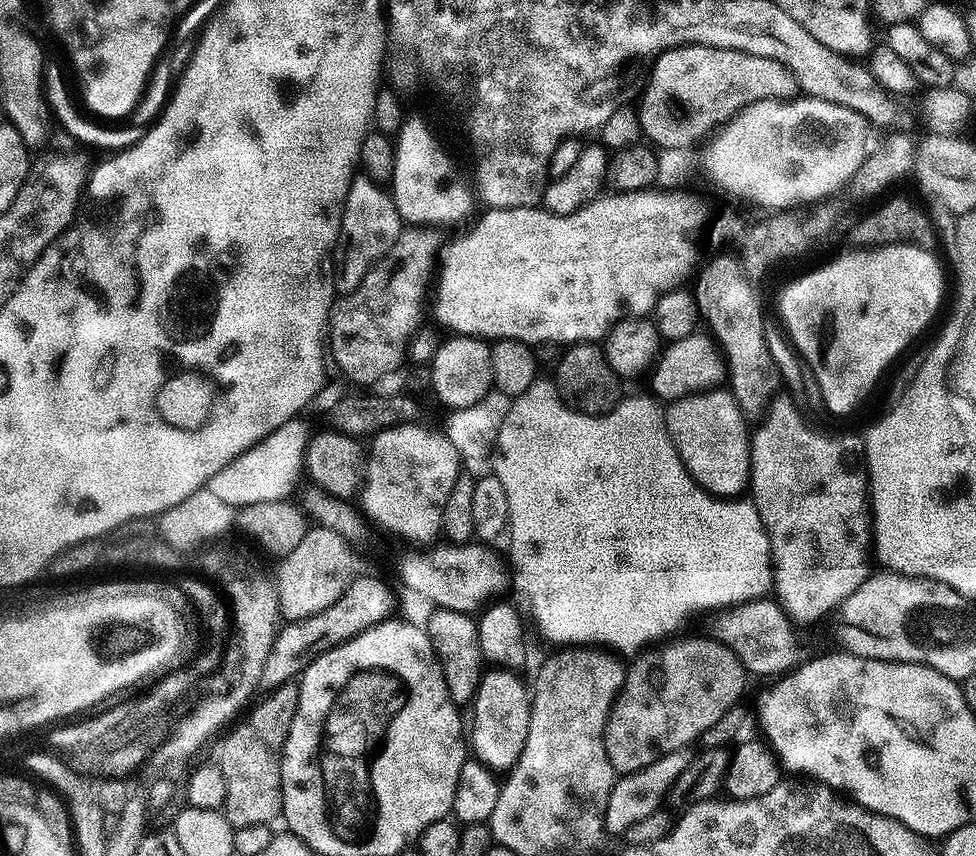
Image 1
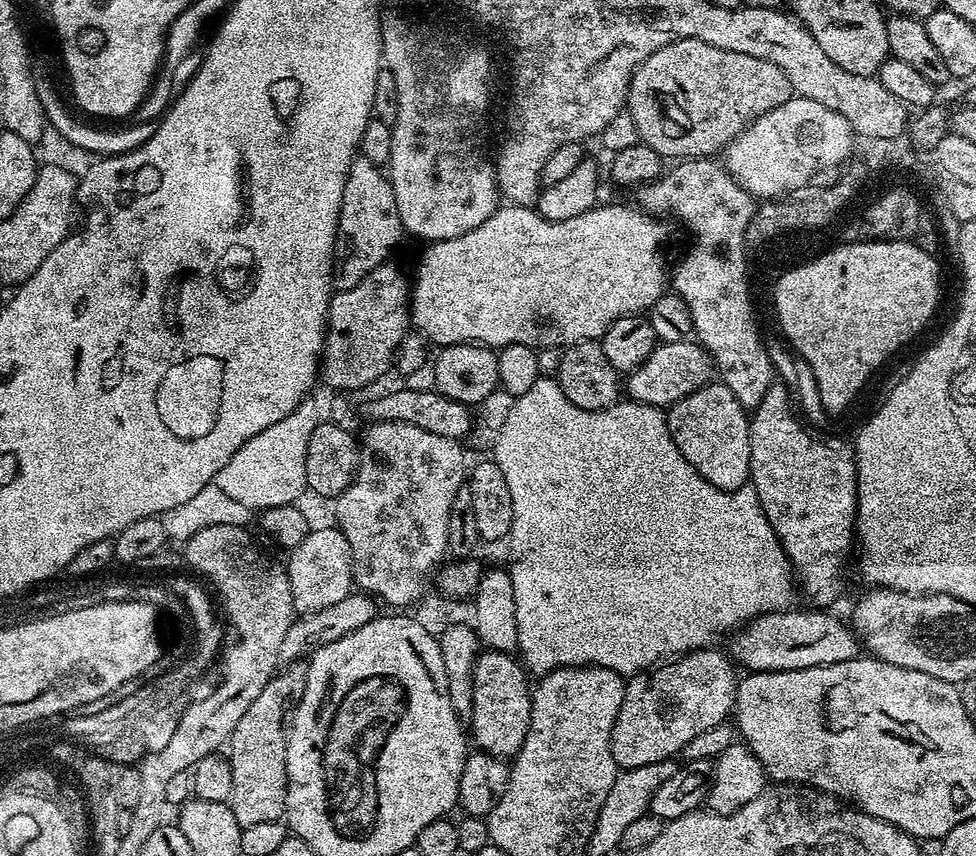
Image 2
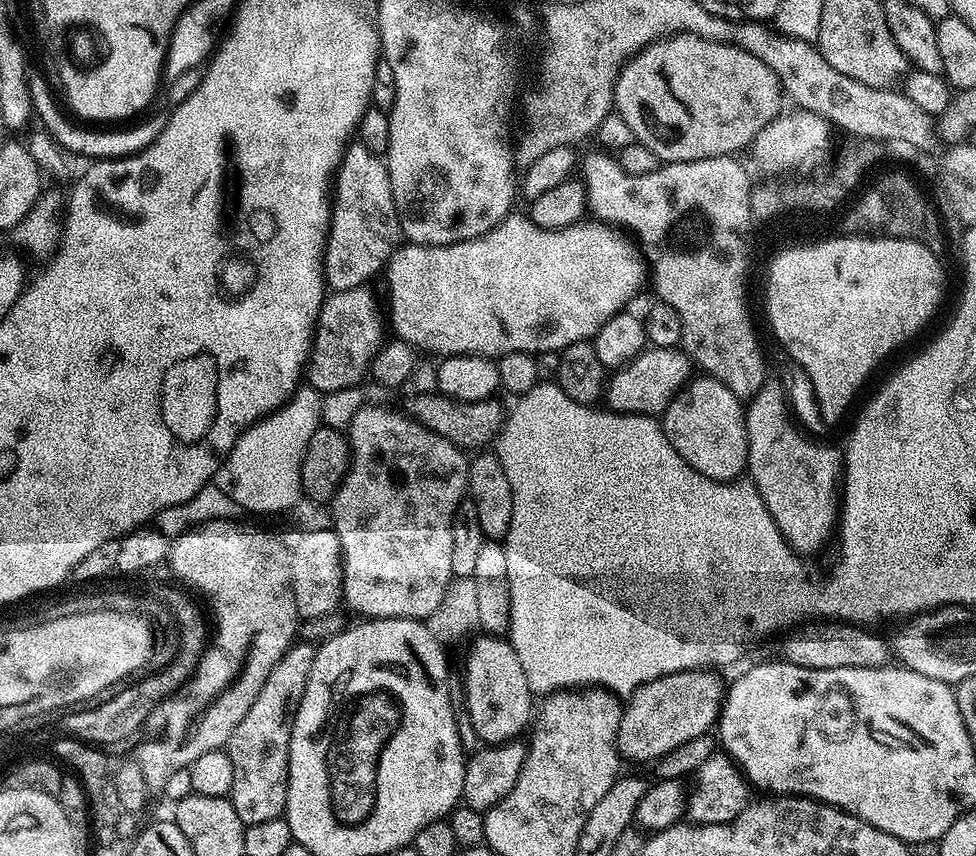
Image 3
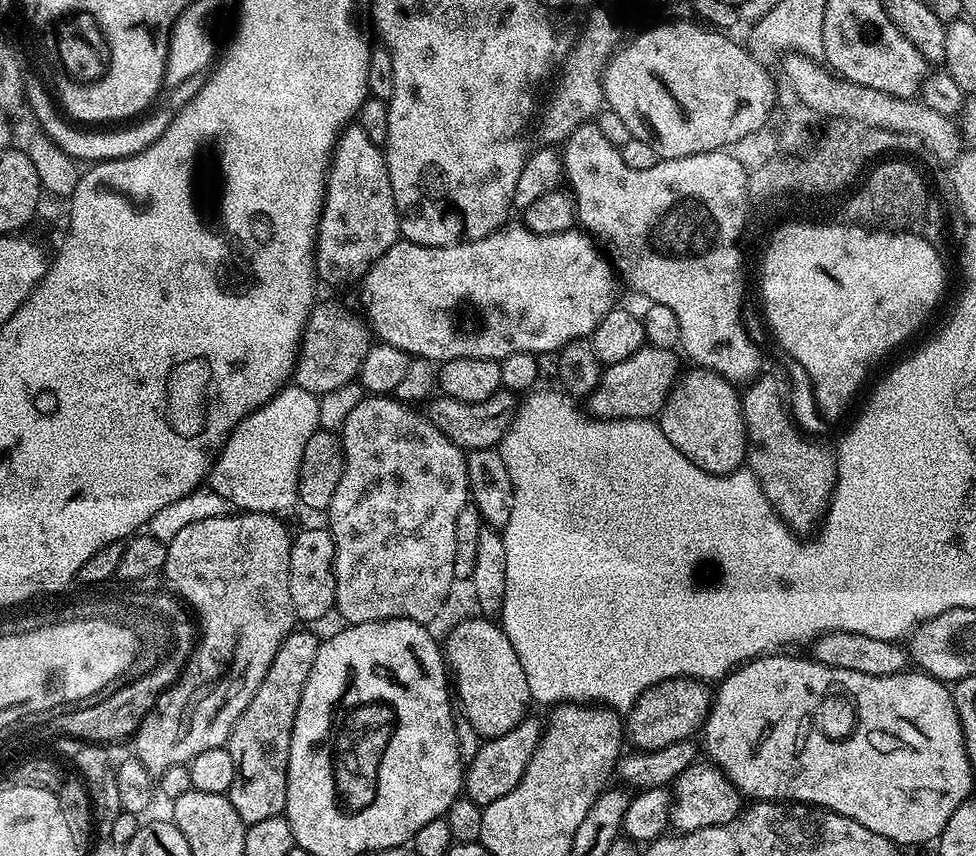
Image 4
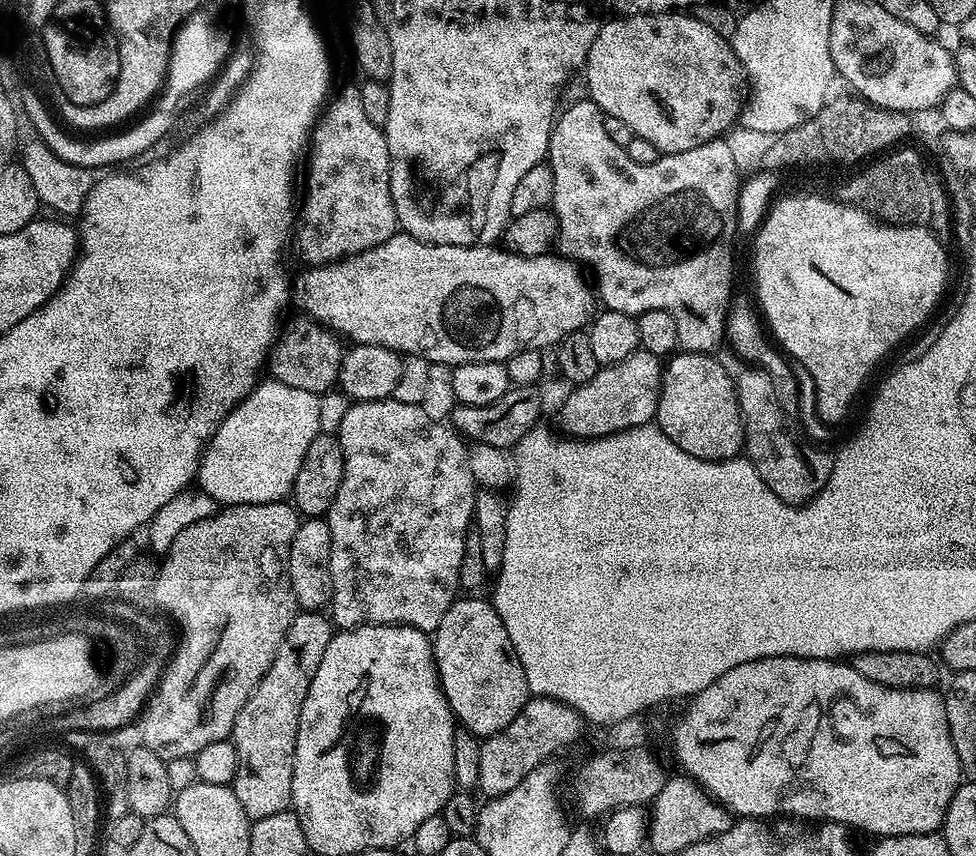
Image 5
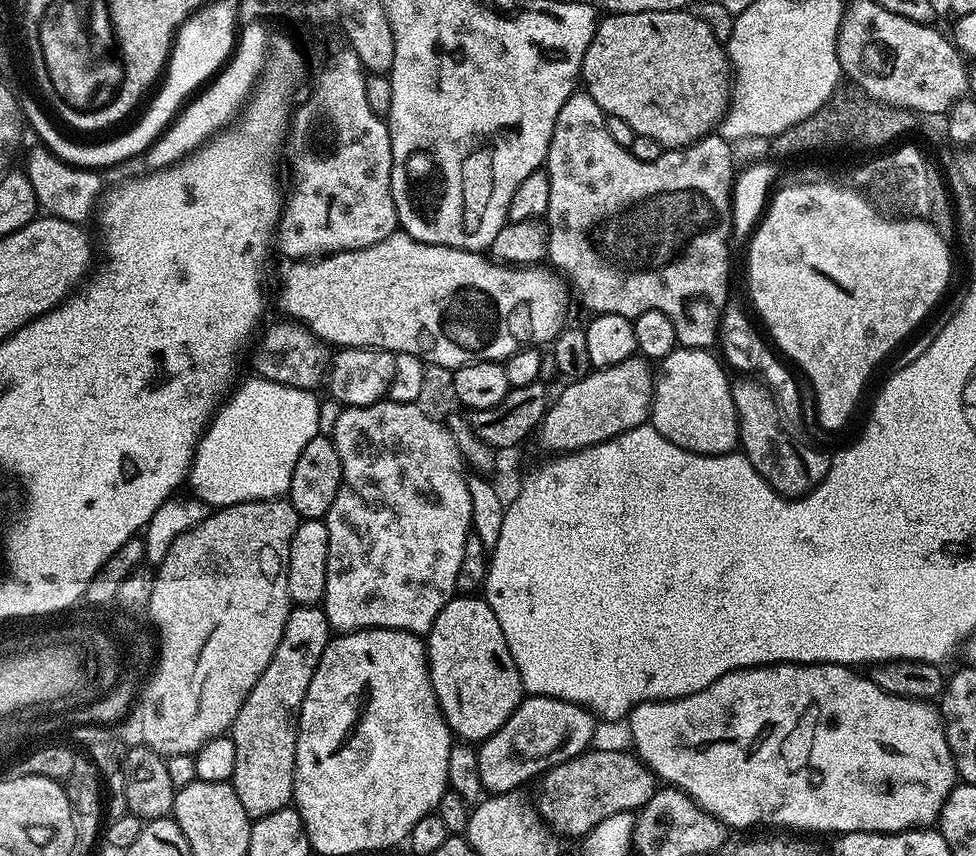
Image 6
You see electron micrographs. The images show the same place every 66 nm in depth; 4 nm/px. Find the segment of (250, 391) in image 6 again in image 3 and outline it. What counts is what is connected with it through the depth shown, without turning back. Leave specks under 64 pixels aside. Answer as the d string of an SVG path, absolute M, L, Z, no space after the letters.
M297 387L280 408L244 429L214 477L222 494L230 494L245 513L284 512L302 500L300 467L314 430L322 424L321 399L321 393L313 387Z

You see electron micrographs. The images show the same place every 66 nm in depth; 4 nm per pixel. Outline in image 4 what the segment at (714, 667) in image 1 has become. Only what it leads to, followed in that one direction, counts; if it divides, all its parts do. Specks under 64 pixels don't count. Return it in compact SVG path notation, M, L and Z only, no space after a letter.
M667 680L661 684L653 684L636 698L636 705L626 714L626 740L632 743L633 749L641 752L653 752L662 746L670 746L679 740L687 740L695 737L704 727L704 721L708 719L708 712L712 708L713 689L707 688L708 684L703 680Z

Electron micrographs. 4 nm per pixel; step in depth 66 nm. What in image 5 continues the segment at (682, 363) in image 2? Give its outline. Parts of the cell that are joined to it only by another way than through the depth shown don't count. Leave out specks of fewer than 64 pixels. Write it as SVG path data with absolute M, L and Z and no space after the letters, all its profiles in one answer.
M643 350L630 354L630 358L622 358L617 364L606 364L597 367L594 378L585 384L577 384L571 389L572 393L560 404L560 424L569 432L569 437L579 438L590 442L599 436L612 436L615 432L643 428L651 425L656 419L658 398L660 397L660 381L662 379L661 357Z

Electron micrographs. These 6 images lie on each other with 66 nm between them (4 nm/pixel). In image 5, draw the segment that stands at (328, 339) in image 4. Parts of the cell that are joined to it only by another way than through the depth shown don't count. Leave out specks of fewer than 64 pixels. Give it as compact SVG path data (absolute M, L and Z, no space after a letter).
M311 318L300 319L304 320L294 321L288 329L285 327L279 333L276 343L268 353L266 368L267 371L272 371L269 372L271 379L280 380L286 386L294 386L294 390L310 390L323 394L337 383L346 348L341 337L337 336L332 329L325 328L323 324L317 324Z

